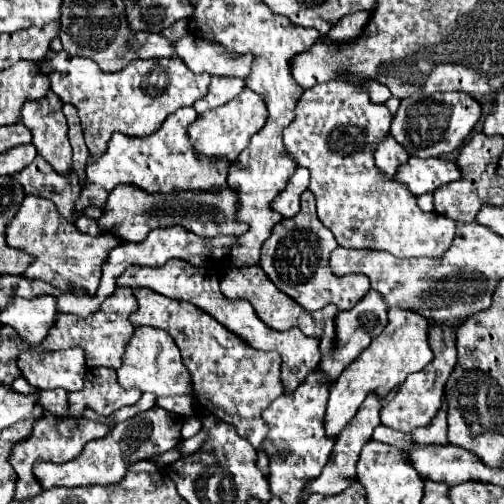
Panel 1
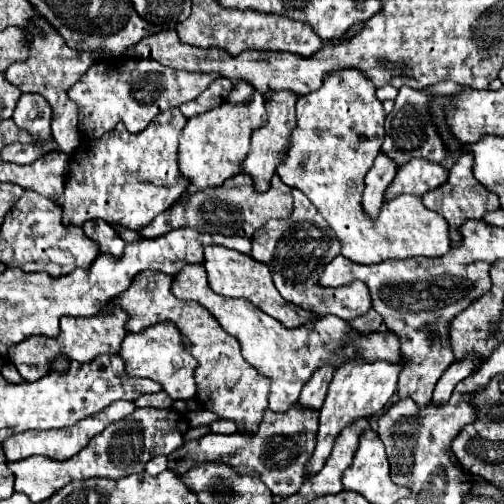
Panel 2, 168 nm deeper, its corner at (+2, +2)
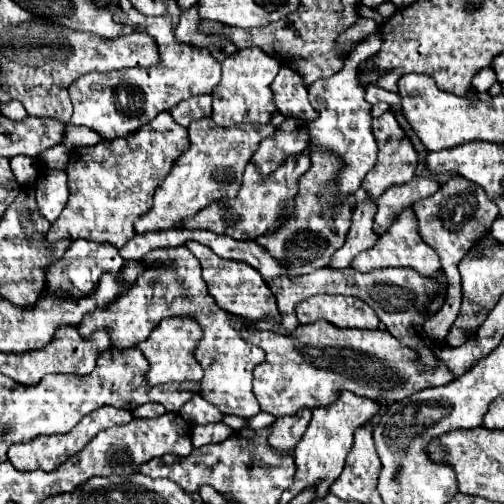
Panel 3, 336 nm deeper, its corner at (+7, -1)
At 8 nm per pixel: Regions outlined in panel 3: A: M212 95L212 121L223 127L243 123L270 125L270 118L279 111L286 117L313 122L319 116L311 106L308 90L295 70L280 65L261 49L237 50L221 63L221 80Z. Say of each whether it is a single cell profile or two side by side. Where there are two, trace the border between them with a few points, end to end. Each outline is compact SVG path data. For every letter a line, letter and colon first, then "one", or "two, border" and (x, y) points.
A: two, border (281, 65), (270, 84), (273, 101), (279, 110)

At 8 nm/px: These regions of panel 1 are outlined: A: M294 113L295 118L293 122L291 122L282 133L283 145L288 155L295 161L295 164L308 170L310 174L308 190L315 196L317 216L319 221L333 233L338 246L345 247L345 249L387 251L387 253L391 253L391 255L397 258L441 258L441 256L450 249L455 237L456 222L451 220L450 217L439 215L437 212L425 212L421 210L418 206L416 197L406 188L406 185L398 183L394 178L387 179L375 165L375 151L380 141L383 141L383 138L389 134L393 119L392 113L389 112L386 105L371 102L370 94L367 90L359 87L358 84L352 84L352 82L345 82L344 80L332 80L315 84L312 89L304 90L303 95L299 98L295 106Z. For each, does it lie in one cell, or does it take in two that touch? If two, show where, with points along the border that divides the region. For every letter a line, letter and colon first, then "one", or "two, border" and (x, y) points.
A: one

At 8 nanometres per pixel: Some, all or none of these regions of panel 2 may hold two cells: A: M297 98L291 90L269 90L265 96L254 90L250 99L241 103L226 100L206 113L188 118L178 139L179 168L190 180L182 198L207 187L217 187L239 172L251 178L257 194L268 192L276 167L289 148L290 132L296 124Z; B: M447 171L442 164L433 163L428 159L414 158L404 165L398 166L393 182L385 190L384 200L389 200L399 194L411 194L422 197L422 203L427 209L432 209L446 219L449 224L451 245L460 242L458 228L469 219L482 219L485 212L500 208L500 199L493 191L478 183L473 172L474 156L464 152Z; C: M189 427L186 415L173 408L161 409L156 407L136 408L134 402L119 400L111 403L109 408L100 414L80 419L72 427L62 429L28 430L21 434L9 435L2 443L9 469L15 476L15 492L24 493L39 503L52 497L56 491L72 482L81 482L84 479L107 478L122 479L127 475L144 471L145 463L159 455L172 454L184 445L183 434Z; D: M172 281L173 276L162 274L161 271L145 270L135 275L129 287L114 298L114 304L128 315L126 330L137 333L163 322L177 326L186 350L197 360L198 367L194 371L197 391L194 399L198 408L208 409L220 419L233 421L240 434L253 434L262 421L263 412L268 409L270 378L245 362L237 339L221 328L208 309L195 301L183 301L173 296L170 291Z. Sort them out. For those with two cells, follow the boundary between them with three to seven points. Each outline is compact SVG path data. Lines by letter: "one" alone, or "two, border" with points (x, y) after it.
A: two, border (264, 96), (265, 115), (262, 123), (250, 134), (248, 153), (239, 162), (240, 171)
B: two, border (449, 171), (444, 182), (427, 190), (422, 196)
C: two, border (136, 408), (125, 418), (108, 424), (70, 458), (58, 461), (31, 454), (8, 462)
D: one

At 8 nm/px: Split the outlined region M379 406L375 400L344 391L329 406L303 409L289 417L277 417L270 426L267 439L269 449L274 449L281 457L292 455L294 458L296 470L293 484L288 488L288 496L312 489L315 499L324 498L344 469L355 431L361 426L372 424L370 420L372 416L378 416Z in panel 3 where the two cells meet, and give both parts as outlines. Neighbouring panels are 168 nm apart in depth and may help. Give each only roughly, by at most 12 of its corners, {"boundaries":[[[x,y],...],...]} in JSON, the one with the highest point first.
{"boundaries":[[[344,391],[312,417],[290,494],[329,493],[380,404]],[[310,409],[277,417],[269,449],[292,455],[312,417]]]}

